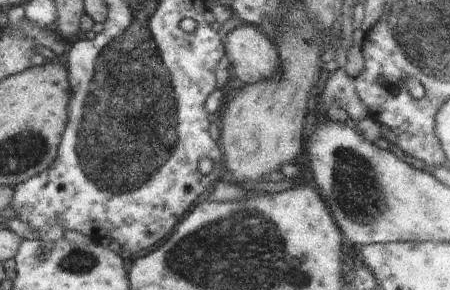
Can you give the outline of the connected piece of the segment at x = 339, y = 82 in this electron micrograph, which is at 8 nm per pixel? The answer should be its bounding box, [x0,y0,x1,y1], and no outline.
[319,67,369,122]

